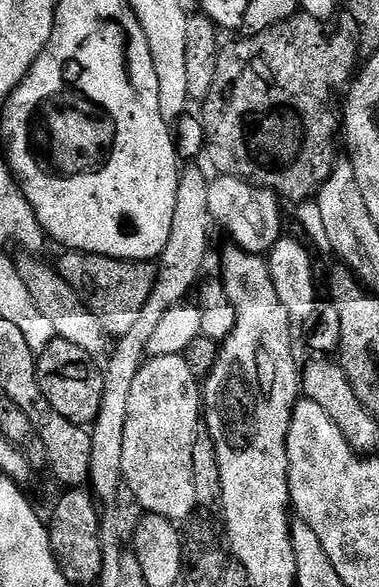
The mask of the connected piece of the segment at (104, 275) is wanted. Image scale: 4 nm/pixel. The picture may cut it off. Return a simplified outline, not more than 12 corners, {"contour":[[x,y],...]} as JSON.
{"contour":[[64,250],[59,276],[104,332],[129,333],[156,264]]}

